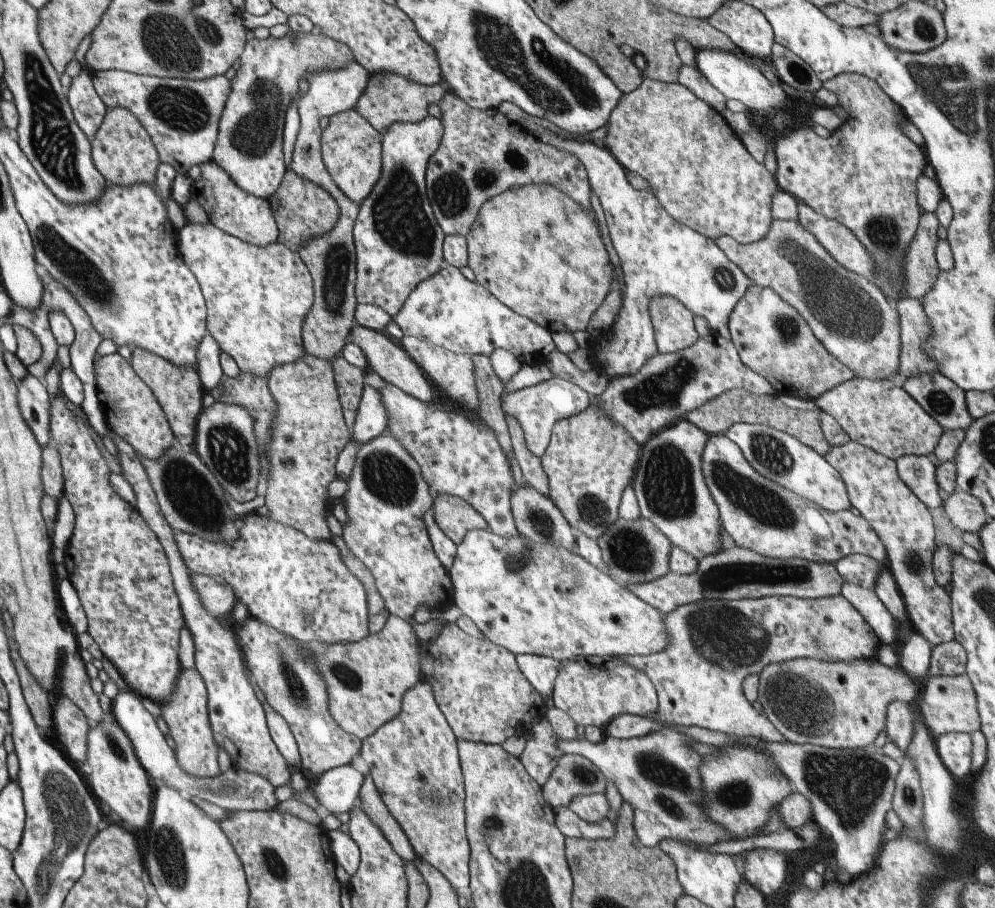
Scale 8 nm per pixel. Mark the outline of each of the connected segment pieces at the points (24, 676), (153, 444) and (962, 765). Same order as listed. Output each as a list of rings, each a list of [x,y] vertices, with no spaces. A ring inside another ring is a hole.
[[[11,635],[8,636],[8,650],[11,651],[12,662],[15,663],[16,673],[19,675],[20,689],[23,691],[24,701],[37,723],[37,728],[42,732],[52,734],[52,708],[49,705],[47,693],[27,670]]]
[[[116,352],[97,358],[93,366],[96,397],[104,424],[127,442],[139,457],[156,461],[164,450],[172,447],[174,436],[153,393]]]
[[[945,733],[935,739],[936,751],[943,766],[955,778],[963,778],[970,762],[971,739],[968,733]]]

